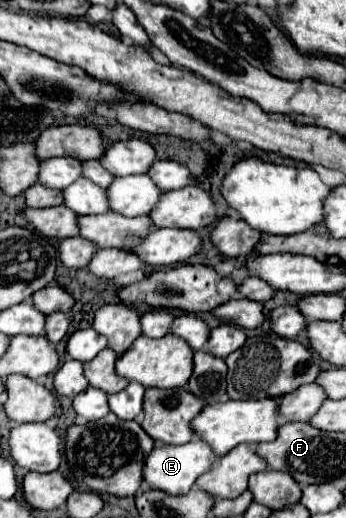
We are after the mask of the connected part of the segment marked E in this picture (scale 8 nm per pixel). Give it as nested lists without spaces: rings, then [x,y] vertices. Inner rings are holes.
[[[201,439],[189,441],[185,445],[161,445],[161,447],[155,447],[151,451],[151,455],[147,457],[147,463],[143,469],[143,479],[145,479],[147,487],[151,487],[151,489],[161,489],[171,495],[185,495],[191,491],[193,483],[203,473],[207,473],[207,469],[211,469],[215,459],[217,459],[215,453]]]

